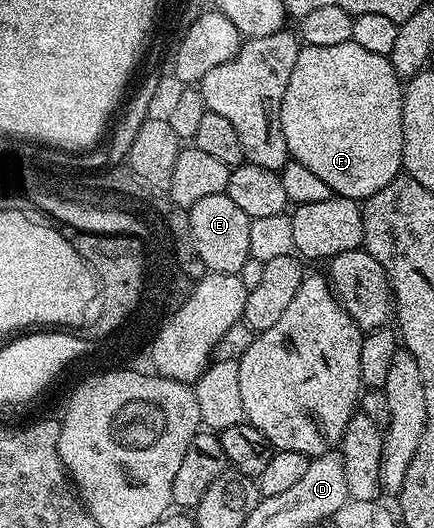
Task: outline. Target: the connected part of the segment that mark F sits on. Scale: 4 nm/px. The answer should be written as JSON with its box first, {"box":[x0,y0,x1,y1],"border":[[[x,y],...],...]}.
{"box":[281,40,403,203],"border":[[[353,40],[334,47],[303,45],[297,63],[293,63],[285,99],[281,99],[281,131],[285,131],[288,154],[329,183],[332,194],[360,203],[377,195],[403,169],[403,85],[393,71],[391,58],[373,55]]]}

